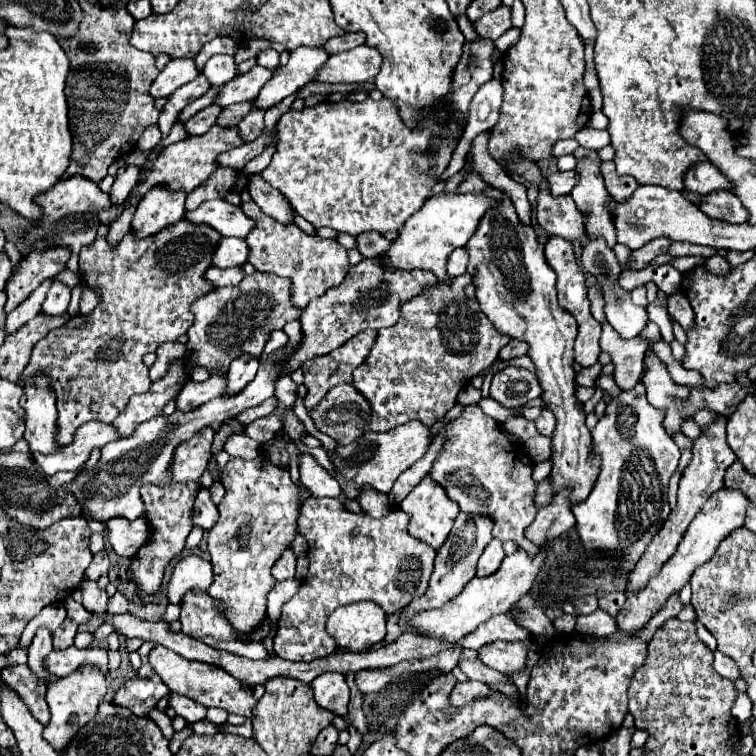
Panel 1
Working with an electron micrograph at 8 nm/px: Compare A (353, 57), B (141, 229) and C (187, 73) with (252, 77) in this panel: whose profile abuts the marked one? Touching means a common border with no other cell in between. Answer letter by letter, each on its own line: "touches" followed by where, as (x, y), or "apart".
A: apart
B: apart
C: apart

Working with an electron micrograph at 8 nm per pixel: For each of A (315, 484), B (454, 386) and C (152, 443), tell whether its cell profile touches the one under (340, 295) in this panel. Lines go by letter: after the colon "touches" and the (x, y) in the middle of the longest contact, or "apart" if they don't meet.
A: apart
B: touches (402, 304)
C: touches (294, 347)

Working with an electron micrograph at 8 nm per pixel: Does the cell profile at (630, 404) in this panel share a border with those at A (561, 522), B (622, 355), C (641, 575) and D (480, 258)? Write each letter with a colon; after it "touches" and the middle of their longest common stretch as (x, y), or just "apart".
A: touches (573, 516)
B: touches (630, 387)
C: touches (652, 539)
D: touches (597, 472)

